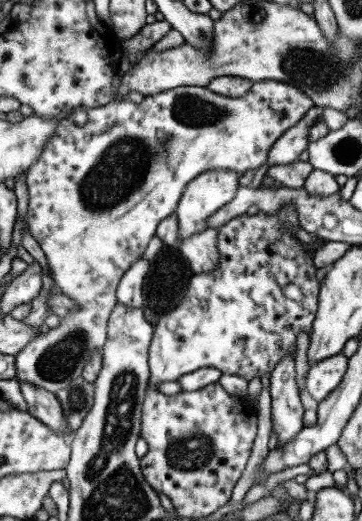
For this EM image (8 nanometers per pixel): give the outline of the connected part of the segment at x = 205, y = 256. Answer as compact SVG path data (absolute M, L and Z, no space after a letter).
M206 228L187 236L177 245L178 251L189 263L192 274L211 271L217 265L216 233L216 228Z

